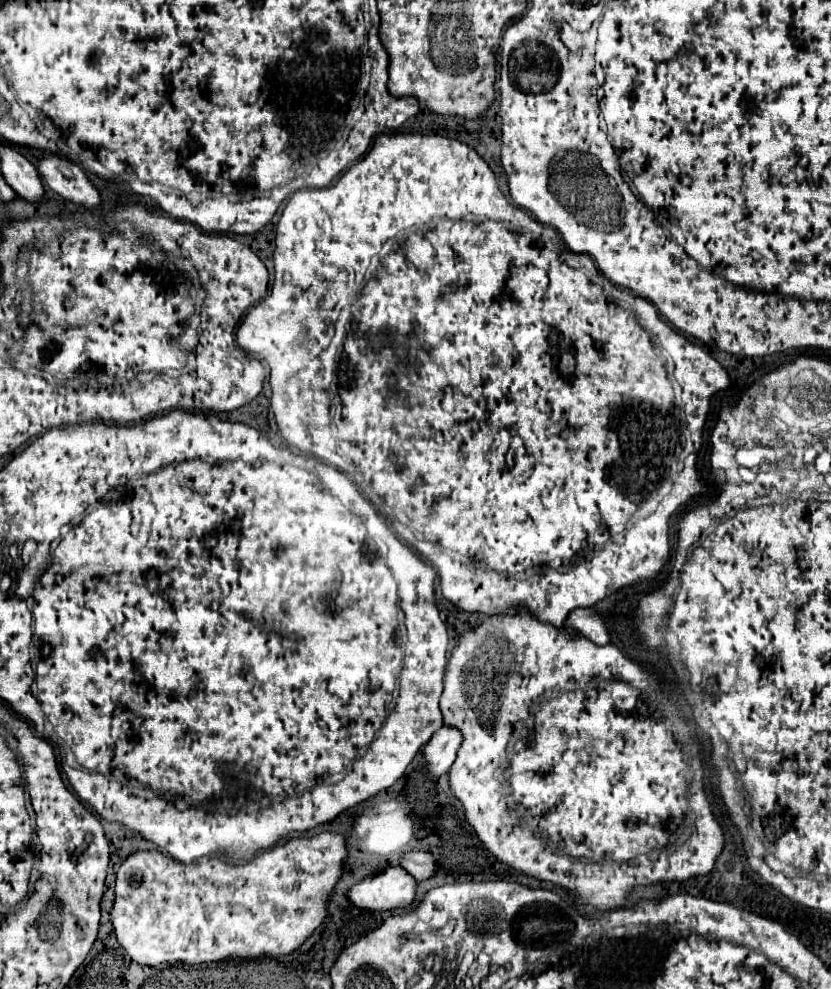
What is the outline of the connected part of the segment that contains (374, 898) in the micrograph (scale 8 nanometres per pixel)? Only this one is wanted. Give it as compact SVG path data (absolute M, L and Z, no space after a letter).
M389 867L375 877L367 877L349 889L349 899L361 909L393 911L405 909L413 903L417 893L417 879L401 867Z

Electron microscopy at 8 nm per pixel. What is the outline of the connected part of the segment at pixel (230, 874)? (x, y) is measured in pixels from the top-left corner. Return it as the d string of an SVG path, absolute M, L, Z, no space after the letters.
M335 831L277 843L275 847L259 853L253 861L235 865L223 859L203 859L199 865L185 865L159 851L135 851L117 871L115 903L111 911L113 933L131 961L145 967L159 967L163 963L173 965L179 961L187 965L201 965L231 957L277 959L292 954L325 923L327 903L347 863L345 855L345 835Z

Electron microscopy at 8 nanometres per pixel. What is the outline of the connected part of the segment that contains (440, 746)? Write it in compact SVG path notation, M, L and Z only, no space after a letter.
M441 725L441 729L431 737L431 741L423 747L423 757L433 777L439 777L451 769L455 753L461 747L461 743L463 735L453 725Z

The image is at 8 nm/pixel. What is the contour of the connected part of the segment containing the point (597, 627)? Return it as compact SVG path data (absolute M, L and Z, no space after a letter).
M593 607L587 609L575 609L569 613L565 619L563 629L571 629L581 637L587 637L595 645L605 645L609 643L609 631L603 625L603 619L595 613Z

